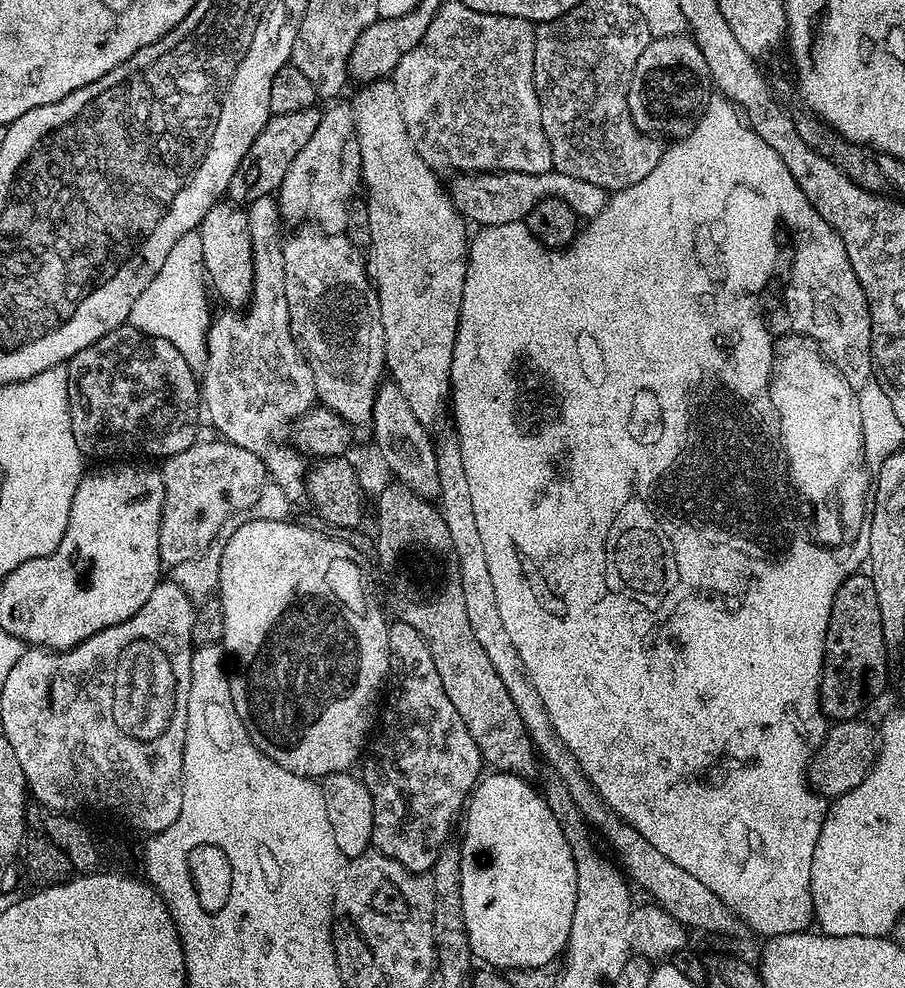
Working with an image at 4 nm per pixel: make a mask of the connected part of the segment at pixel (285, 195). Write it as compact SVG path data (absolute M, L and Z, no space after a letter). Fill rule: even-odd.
M332 102L323 109L318 130L314 138L298 150L298 158L290 162L286 178L282 178L278 189L281 213L296 222L315 222L324 231L339 236L350 228L348 199L362 184L362 154L358 146L355 116L352 104Z

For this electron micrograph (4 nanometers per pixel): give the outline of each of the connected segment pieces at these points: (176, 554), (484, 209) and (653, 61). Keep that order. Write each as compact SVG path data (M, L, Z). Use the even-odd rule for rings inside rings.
M223 438L201 440L186 450L167 457L163 461L162 471L164 474L164 506L158 532L158 552L161 565L169 569L182 562L190 562L190 558L207 550L210 542L214 542L214 538L225 531L224 523L235 512L247 513L248 508L254 506L254 502L258 502L264 485L270 480L268 468L264 460L258 458L258 454L242 446L229 444Z
M555 170L542 174L478 172L460 174L455 179L452 188L450 184L452 205L459 210L465 221L486 228L527 221L530 210L534 210L534 206L538 206L546 198L564 200L570 210L576 212L577 217L591 218L604 209L609 197L609 193L594 186L594 182L582 182L582 178L570 178L570 174Z
M691 35L662 36L649 39L642 58L638 58L628 105L634 126L644 135L672 136L668 138L677 141L696 129L713 94L710 66L706 66L706 58L702 58L702 50Z

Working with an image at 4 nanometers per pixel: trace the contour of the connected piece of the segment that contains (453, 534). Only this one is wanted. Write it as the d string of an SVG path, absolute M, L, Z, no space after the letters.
M448 430L439 437L435 437L436 457L438 458L438 486L440 498L438 507L442 521L450 532L450 539L454 544L454 551L458 556L459 573L462 578L463 600L466 602L467 619L471 629L478 638L479 645L486 650L491 665L494 666L506 691L518 710L519 717L525 724L528 736L532 739L535 750L546 763L552 767L551 771L570 790L570 798L574 798L574 806L582 810L589 825L592 825L606 839L612 843L616 851L615 859L627 874L633 885L645 888L651 899L665 908L678 923L683 924L689 930L697 928L700 932L713 932L716 936L740 936L746 932L746 925L740 919L739 914L730 910L710 886L705 886L682 870L682 866L674 866L666 854L658 854L642 834L638 834L636 828L632 828L625 820L621 820L615 812L609 808L608 803L598 794L598 790L590 782L590 778L582 770L578 758L570 754L566 742L558 738L554 728L554 722L542 702L542 694L534 688L534 682L528 677L526 666L522 666L522 658L518 658L518 650L514 642L510 642L510 633L502 622L502 614L498 610L498 597L494 595L494 582L490 578L490 566L486 563L486 549L482 547L482 534L478 531L478 521L474 515L474 501L470 494L470 482L466 479L466 465L462 463L462 450L460 438L455 431Z

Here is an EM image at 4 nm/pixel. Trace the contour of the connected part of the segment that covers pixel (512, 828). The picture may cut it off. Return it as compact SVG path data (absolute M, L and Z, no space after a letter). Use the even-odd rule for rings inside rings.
M493 771L490 775L492 776L485 775L472 790L472 795L466 805L466 815L463 817L463 820L465 819L464 840L459 841L460 869L462 870L462 914L465 916L466 934L469 935L472 955L477 961L497 970L546 966L552 964L555 956L559 957L568 947L570 922L574 918L574 898L576 897L574 854L566 842L566 834L562 830L562 826L558 826L558 818L554 818L550 806L546 806L543 795L537 789L535 792L528 785L530 783L525 777L500 771Z

